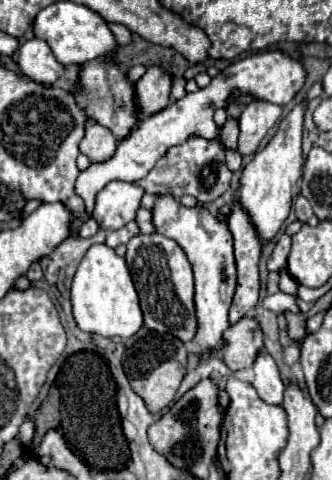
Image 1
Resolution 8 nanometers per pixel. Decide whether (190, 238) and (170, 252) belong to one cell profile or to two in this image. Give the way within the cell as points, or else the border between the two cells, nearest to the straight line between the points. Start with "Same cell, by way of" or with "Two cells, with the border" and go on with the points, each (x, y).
Two cells, with the border (154, 232), (176, 241), (177, 245), (185, 252), (191, 264), (194, 282), (197, 287), (194, 300), (198, 327)

